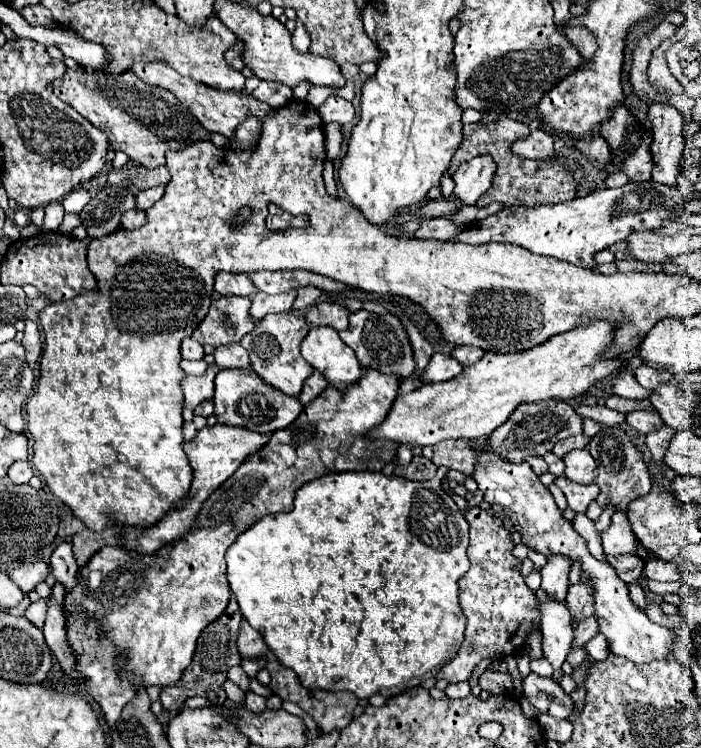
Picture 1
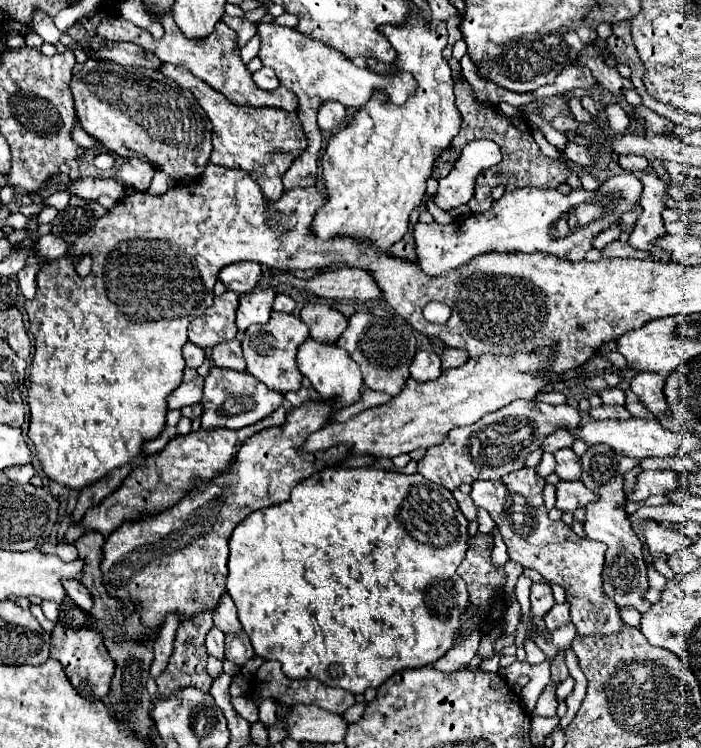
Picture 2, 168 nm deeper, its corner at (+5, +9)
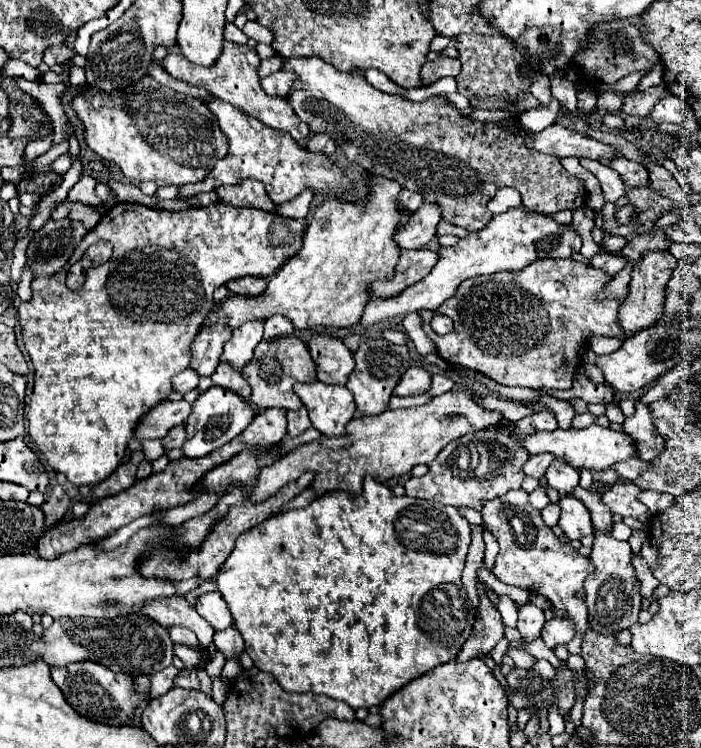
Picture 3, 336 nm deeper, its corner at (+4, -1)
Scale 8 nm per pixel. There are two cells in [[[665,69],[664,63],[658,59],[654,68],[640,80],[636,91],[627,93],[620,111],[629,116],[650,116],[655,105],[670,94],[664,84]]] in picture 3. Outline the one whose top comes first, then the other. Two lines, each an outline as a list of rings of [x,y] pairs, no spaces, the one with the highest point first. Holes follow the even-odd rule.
[[[658,59],[658,62],[654,65],[654,68],[652,68],[651,71],[647,73],[639,82],[638,86],[636,87],[636,90],[639,90],[639,92],[643,90],[647,90],[647,88],[650,88],[651,86],[657,86],[659,84],[664,83],[664,74],[665,74],[666,67],[664,66],[664,63]]]
[[[664,83],[651,86],[642,92],[639,90],[629,91],[620,111],[629,116],[650,116],[655,105],[668,94],[670,91]]]

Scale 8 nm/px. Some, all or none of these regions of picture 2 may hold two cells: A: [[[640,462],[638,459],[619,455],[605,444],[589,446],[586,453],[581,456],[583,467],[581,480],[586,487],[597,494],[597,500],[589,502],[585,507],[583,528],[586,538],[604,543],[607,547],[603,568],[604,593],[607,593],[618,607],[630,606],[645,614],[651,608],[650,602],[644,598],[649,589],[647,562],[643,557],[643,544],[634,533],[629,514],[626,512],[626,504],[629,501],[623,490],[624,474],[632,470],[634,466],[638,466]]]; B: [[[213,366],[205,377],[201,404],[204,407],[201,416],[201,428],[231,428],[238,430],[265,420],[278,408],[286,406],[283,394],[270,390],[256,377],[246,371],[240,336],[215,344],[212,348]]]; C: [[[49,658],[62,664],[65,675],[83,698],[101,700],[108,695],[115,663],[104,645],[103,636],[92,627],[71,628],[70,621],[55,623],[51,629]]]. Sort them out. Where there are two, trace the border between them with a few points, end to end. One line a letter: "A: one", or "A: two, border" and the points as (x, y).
A: one
B: two, border (214, 365), (230, 369), (245, 371)
C: one

